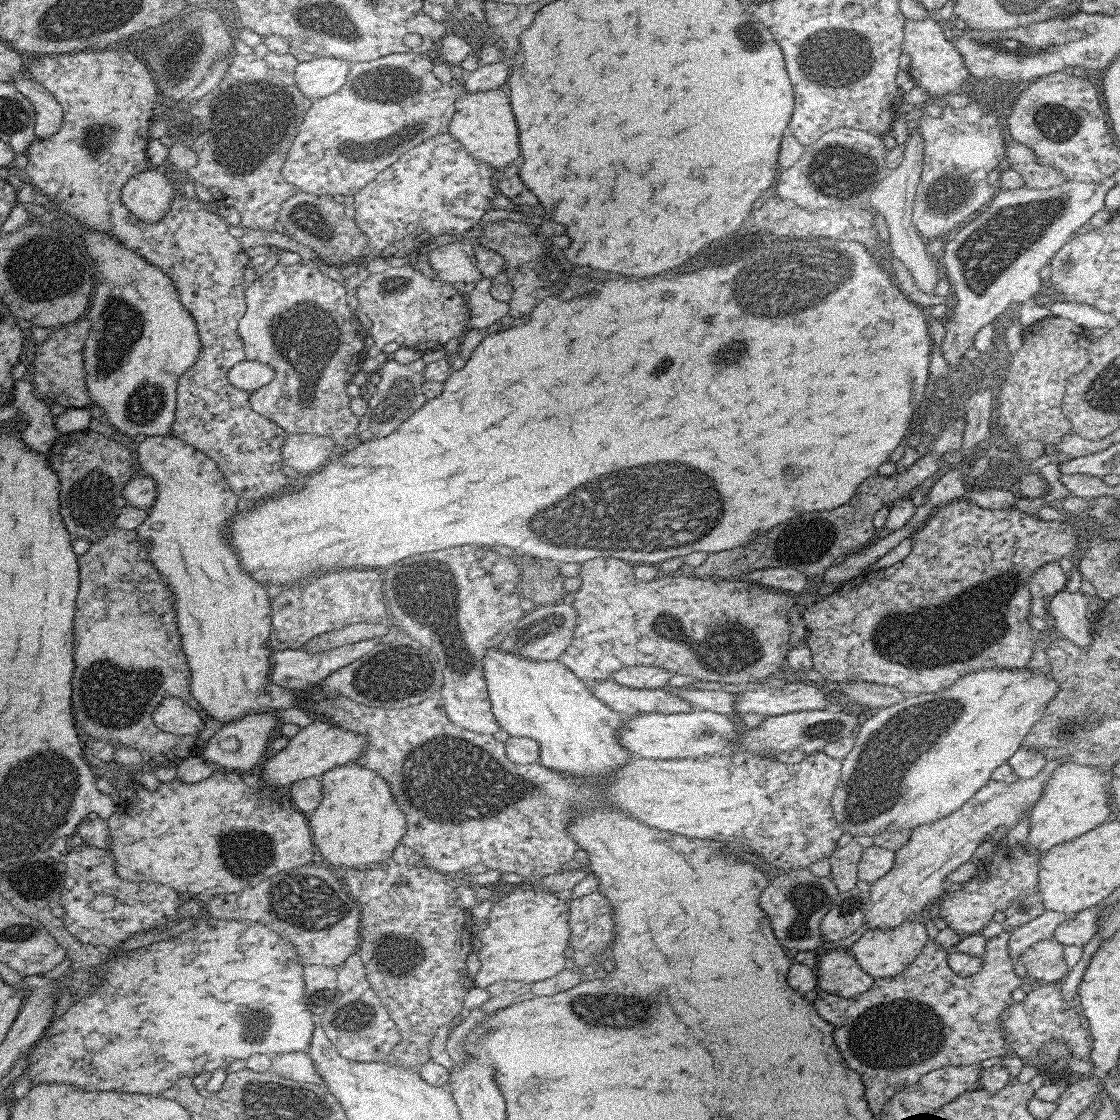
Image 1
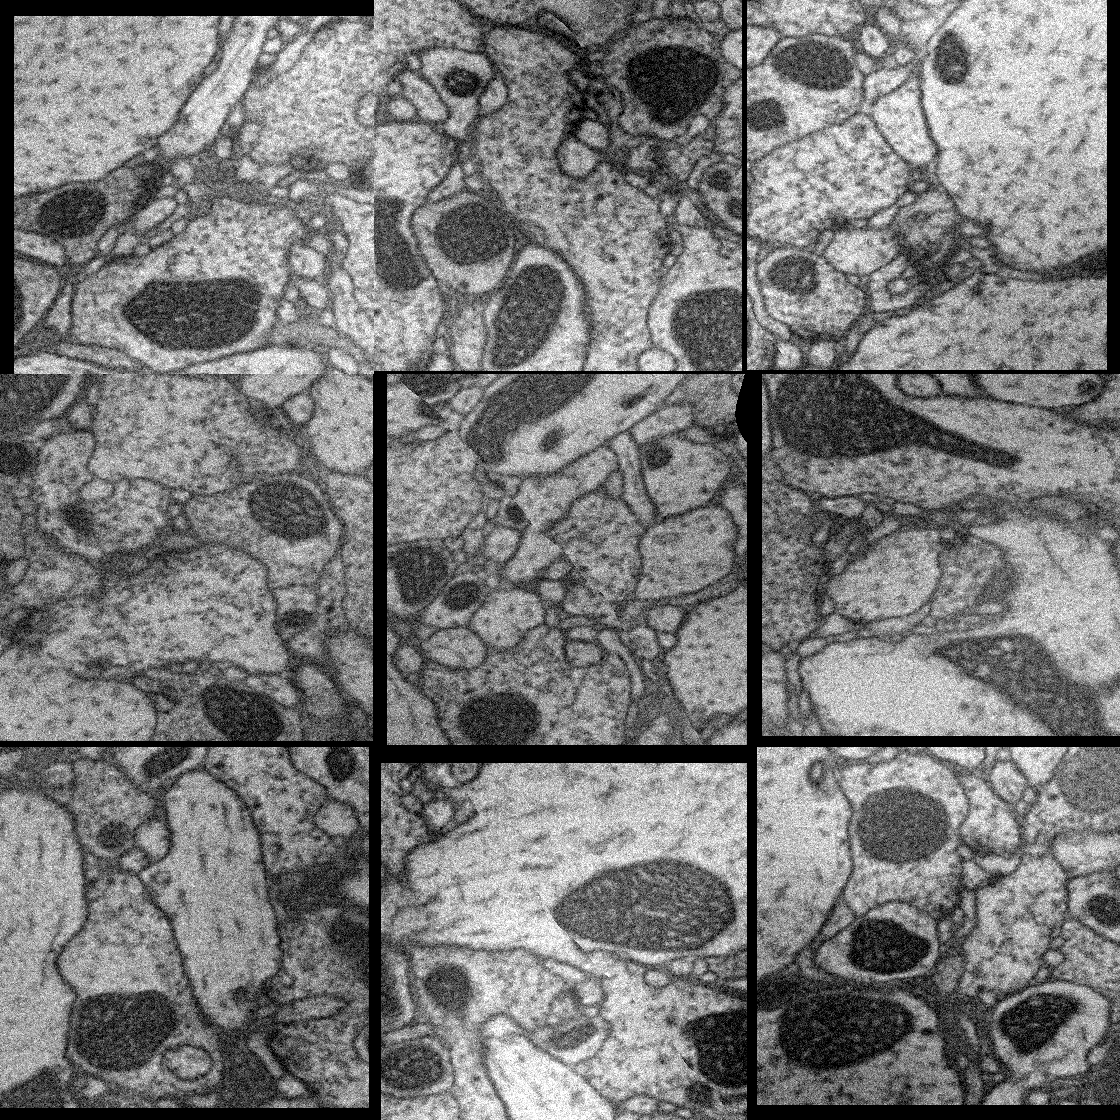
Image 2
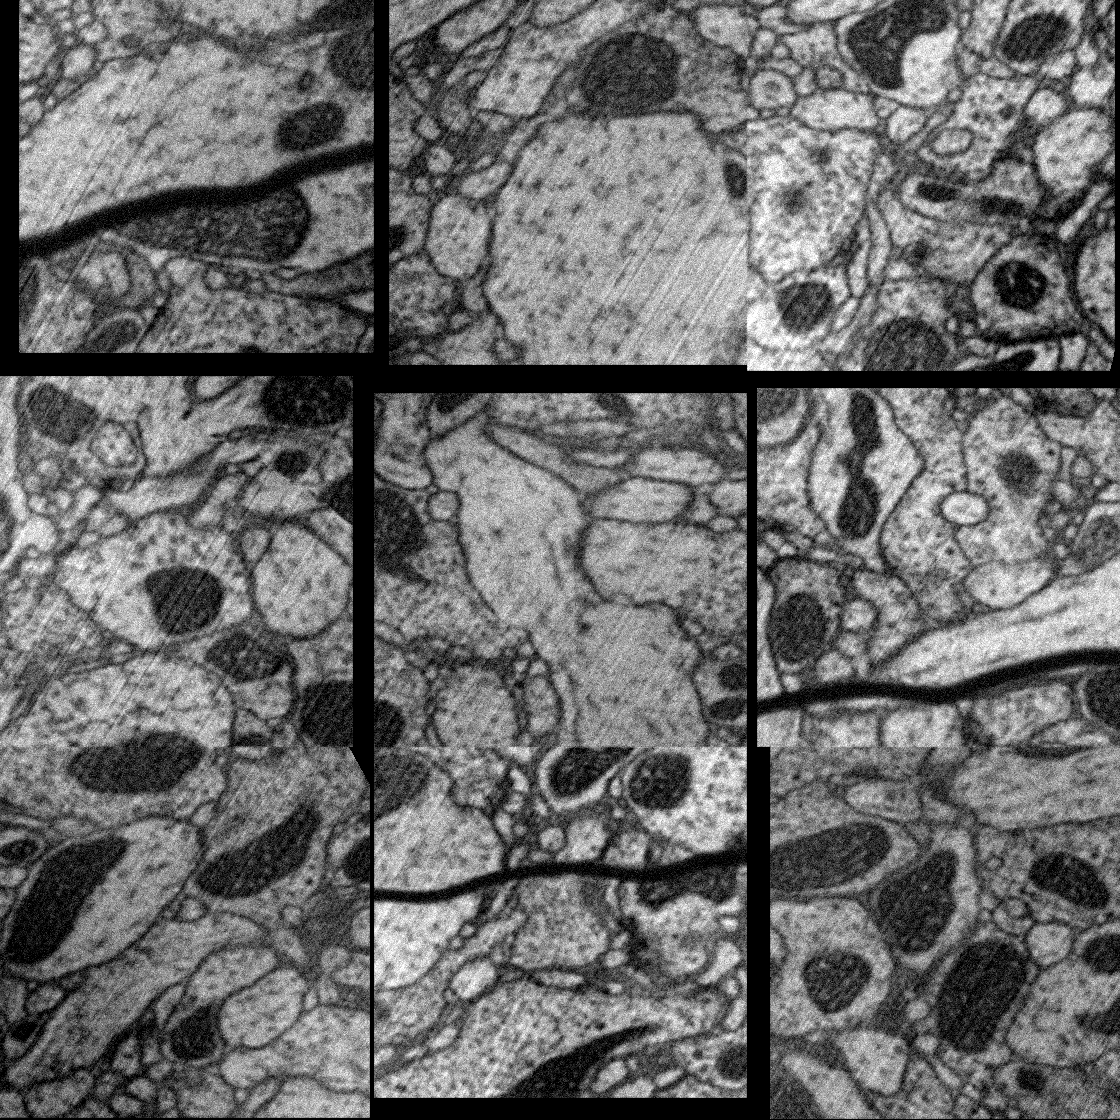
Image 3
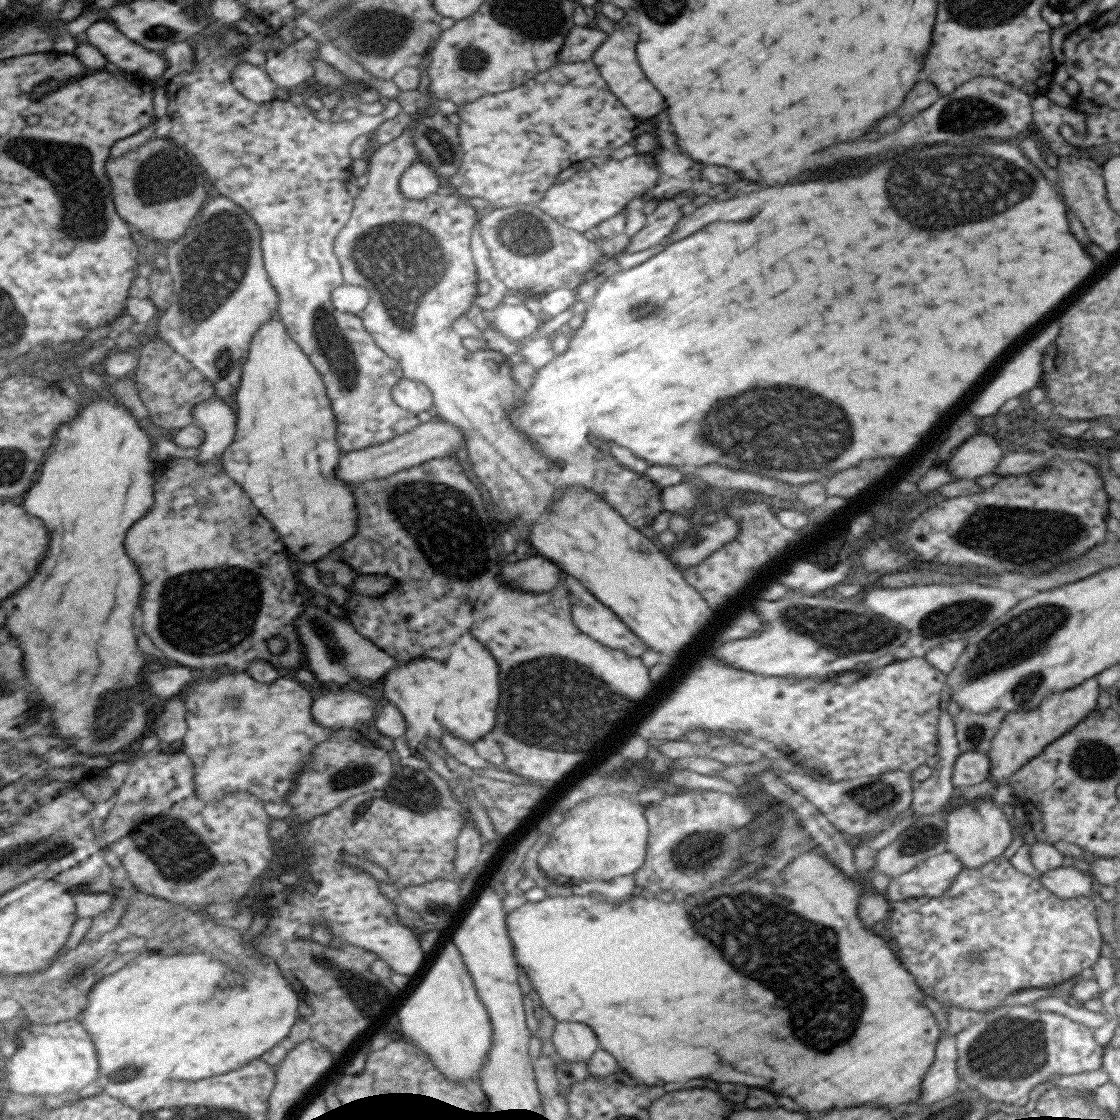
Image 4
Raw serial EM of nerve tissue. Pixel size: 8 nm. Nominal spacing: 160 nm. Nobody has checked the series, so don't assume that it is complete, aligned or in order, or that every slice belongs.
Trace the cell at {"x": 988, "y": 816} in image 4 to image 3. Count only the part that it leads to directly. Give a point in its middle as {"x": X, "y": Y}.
{"x": 49, "y": 1100}

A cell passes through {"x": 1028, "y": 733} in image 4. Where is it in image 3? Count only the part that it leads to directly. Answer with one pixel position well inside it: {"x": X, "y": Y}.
{"x": 80, "y": 1029}

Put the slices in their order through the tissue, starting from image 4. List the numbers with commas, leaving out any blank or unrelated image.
4, 2, 1, 3

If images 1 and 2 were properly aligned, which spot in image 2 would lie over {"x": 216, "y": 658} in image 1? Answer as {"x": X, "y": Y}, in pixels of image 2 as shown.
{"x": 225, "y": 1004}

